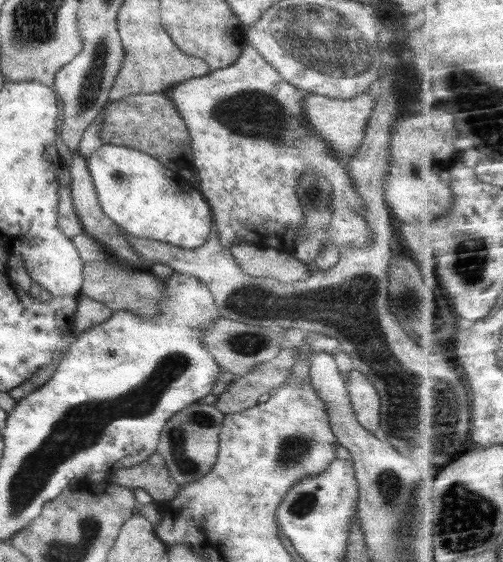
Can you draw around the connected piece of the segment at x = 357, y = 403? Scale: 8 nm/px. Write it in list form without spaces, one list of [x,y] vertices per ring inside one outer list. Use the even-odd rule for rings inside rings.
[[[352,370],[345,375],[346,381],[350,378],[347,386],[351,401],[351,407],[356,415],[358,423],[369,431],[375,433],[380,427],[380,400],[377,391],[371,381],[358,370]]]

